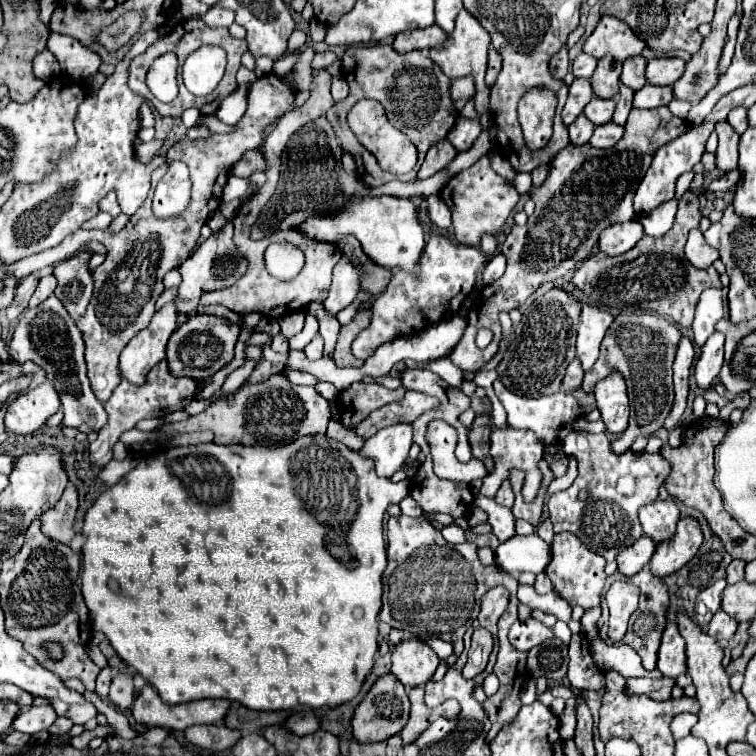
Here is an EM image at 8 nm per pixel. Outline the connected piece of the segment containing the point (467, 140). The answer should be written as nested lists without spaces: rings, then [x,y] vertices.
[[[459,117],[457,123],[455,123],[455,127],[449,131],[447,141],[449,141],[459,153],[463,153],[463,151],[471,149],[473,141],[479,137],[481,131],[483,131],[483,129],[481,129],[481,123],[479,123],[479,121],[469,121],[469,119],[465,119],[465,117]]]

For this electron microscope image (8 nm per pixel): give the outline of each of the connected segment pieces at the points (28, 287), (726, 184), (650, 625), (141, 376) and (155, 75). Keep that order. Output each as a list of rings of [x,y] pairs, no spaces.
[[[29,275],[29,277],[25,277],[25,279],[19,281],[17,291],[15,291],[15,301],[13,301],[13,305],[9,307],[9,311],[7,311],[7,319],[9,319],[9,321],[15,321],[15,319],[27,309],[29,299],[31,299],[37,283],[39,283],[39,277],[35,277],[35,275]]]
[[[733,169],[733,171],[723,173],[721,177],[713,179],[713,181],[711,181],[711,185],[709,185],[709,189],[711,189],[711,191],[729,191],[729,189],[733,189],[733,187],[737,185],[739,177],[741,177],[741,175],[739,175],[739,171],[737,171],[737,169]]]
[[[646,565],[644,567],[643,570],[641,570],[639,573],[637,573],[635,576],[631,577],[631,578],[625,578],[624,575],[620,574],[618,571],[616,571],[613,575],[611,575],[610,577],[608,577],[606,579],[605,585],[604,585],[604,593],[602,595],[601,598],[601,604],[600,604],[600,608],[601,608],[601,617],[597,622],[597,628],[598,628],[598,632],[599,632],[599,637],[601,637],[601,639],[603,639],[604,641],[609,640],[608,635],[607,635],[607,630],[608,630],[608,620],[609,620],[609,609],[605,600],[605,592],[609,589],[609,587],[613,584],[613,582],[617,579],[625,579],[627,582],[632,583],[633,585],[638,586],[640,593],[641,593],[641,599],[639,599],[639,609],[637,609],[637,611],[635,611],[635,613],[633,613],[633,617],[631,617],[631,625],[629,625],[629,631],[627,631],[627,635],[625,635],[625,637],[623,637],[623,643],[625,643],[625,645],[629,645],[629,647],[633,647],[633,649],[635,649],[635,651],[637,651],[637,653],[639,653],[639,657],[641,657],[641,659],[643,659],[643,667],[645,667],[645,669],[647,669],[647,671],[653,671],[653,669],[655,669],[655,665],[657,665],[657,649],[659,649],[659,643],[661,643],[661,633],[663,633],[663,629],[665,629],[665,621],[667,621],[667,617],[665,617],[665,611],[667,611],[667,605],[669,605],[669,595],[667,595],[667,591],[665,591],[665,583],[663,582],[662,579],[655,577],[649,569],[649,566]]]
[[[175,303],[163,305],[151,319],[151,323],[129,341],[121,353],[119,375],[135,385],[145,381],[147,371],[165,359],[165,347],[171,333],[177,329],[177,307]]]
[[[173,51],[157,57],[147,71],[147,87],[149,91],[163,103],[171,103],[177,97],[177,55]]]

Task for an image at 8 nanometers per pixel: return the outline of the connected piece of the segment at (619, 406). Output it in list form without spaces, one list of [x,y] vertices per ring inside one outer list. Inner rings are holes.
[[[611,373],[603,381],[595,385],[595,397],[597,397],[597,409],[601,411],[601,419],[605,421],[607,435],[611,439],[619,437],[629,419],[629,399],[627,399],[627,387],[621,373]]]

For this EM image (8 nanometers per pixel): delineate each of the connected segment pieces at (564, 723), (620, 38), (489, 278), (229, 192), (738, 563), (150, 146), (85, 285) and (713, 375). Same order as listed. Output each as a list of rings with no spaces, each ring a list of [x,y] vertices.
[[[567,701],[569,707],[569,715],[565,715],[565,719],[559,719],[559,727],[561,727],[561,735],[563,739],[573,739],[575,737],[575,713],[573,713],[573,705],[575,701]]]
[[[601,17],[591,37],[585,41],[583,51],[593,57],[611,53],[615,59],[627,59],[641,53],[647,45],[627,27],[627,23],[615,17]]]
[[[499,253],[499,255],[495,255],[495,259],[491,259],[489,265],[485,267],[485,271],[483,271],[483,283],[485,283],[485,285],[493,283],[495,279],[499,279],[499,277],[503,275],[503,271],[505,271],[505,257]]]
[[[233,175],[229,176],[225,187],[223,188],[222,201],[229,202],[234,199],[242,199],[249,190],[249,180]]]
[[[733,559],[731,563],[729,563],[729,567],[727,567],[727,583],[729,585],[733,585],[733,583],[737,583],[737,581],[741,581],[743,579],[743,575],[745,575],[745,561],[743,559]]]
[[[163,141],[139,143],[139,145],[137,145],[137,149],[135,149],[135,155],[137,155],[137,159],[139,159],[141,163],[149,163],[149,161],[155,157],[155,153],[161,149],[161,147],[163,147]]]
[[[83,249],[71,259],[65,259],[55,267],[57,277],[57,289],[55,297],[61,299],[65,309],[73,319],[79,319],[85,315],[85,307],[89,305],[91,293],[93,293],[93,277],[89,269],[91,251]]]
[[[716,331],[701,347],[701,357],[695,365],[695,379],[701,389],[711,387],[721,371],[724,361],[724,341],[724,334]]]

